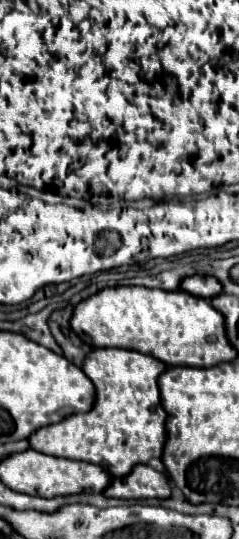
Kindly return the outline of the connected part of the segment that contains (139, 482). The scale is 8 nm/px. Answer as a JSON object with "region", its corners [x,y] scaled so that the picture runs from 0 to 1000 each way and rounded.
{"region":[[[582,861],[556,868],[523,891],[473,891],[473,898],[439,909],[456,924],[515,924],[515,928],[582,928],[582,924],[715,924],[724,909],[707,898],[707,883],[682,876],[640,872],[615,861]]]}

